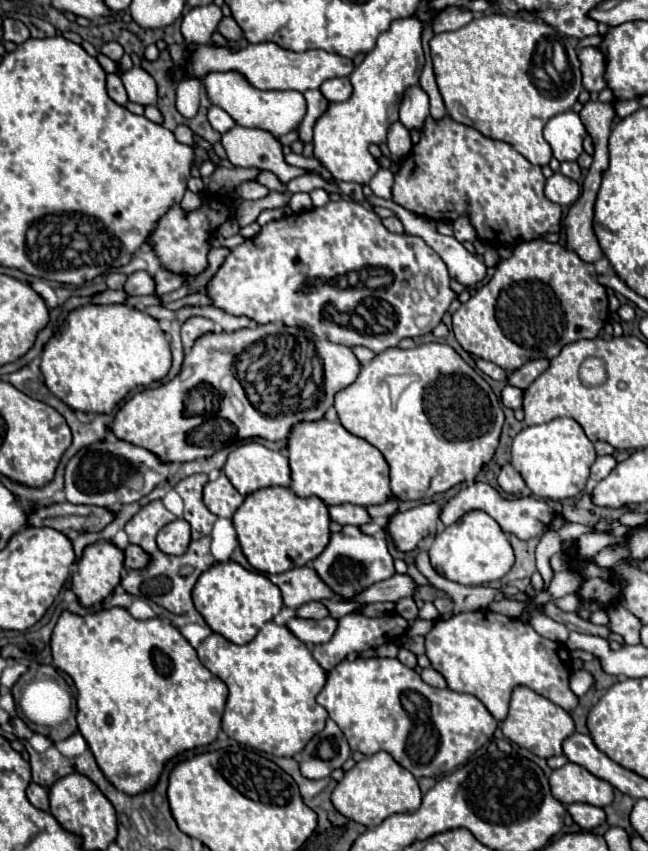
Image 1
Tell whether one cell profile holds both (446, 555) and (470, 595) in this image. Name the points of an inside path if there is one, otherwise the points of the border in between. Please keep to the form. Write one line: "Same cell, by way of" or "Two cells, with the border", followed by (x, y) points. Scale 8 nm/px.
Two cells, with the border (426, 550), (435, 572), (445, 576), (447, 580), (463, 584), (463, 586), (493, 585)

